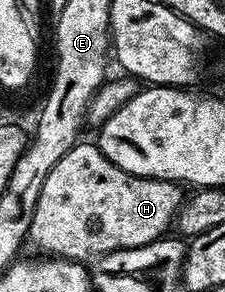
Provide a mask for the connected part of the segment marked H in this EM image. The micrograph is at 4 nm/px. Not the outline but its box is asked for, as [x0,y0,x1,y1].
[30,142,185,262]

